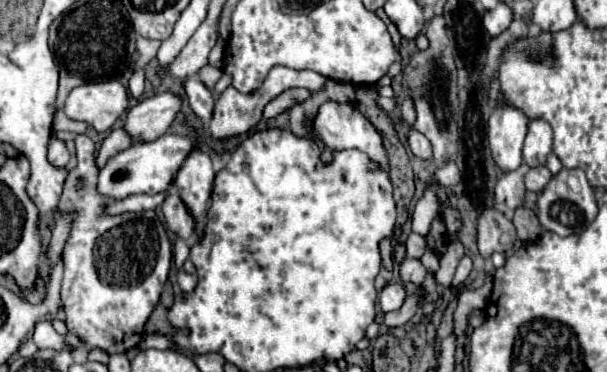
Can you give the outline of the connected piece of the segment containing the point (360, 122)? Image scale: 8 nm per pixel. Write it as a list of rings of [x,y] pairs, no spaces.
[[[328,101],[320,107],[318,115],[314,117],[312,121],[312,131],[314,135],[318,135],[324,145],[328,149],[360,149],[364,153],[368,153],[374,161],[378,161],[382,165],[382,169],[388,171],[388,161],[386,161],[386,151],[382,147],[382,139],[378,135],[378,131],[374,129],[372,123],[368,123],[360,111],[356,109],[356,105],[350,105],[350,103],[334,103],[334,101]]]

